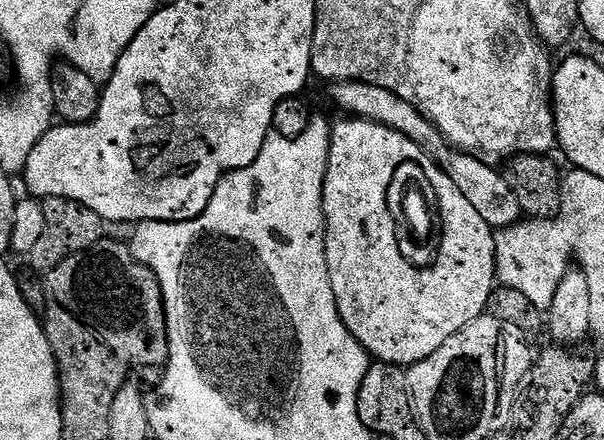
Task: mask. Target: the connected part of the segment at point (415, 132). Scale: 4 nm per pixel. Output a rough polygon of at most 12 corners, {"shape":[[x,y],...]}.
{"shape":[[368,83],[332,101],[409,137],[492,229],[520,222],[506,174],[452,147],[409,101]]}

